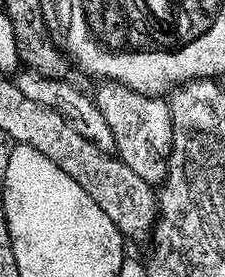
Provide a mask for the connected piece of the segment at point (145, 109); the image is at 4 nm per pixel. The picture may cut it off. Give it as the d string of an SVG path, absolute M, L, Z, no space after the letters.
M100 81L93 97L97 108L101 108L101 116L105 116L115 141L114 153L133 168L141 178L152 184L162 183L167 175L167 158L171 154L173 140L173 124L169 112L169 101L163 96L142 94L119 82Z

